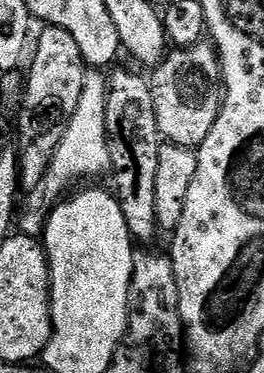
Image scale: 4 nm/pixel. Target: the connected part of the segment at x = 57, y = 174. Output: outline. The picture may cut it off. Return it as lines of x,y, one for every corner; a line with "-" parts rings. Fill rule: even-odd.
99,71
88,72
81,99
77,103
77,111
65,131
65,139
61,139
61,147
57,147
57,155
53,155
53,163
49,163
49,171
45,171
45,179
36,189
26,194
27,202
24,205
22,202
18,210
17,229
27,237
42,238
49,215
55,210
55,206
80,184
79,180
83,180
83,183
90,182
87,181
90,177
99,177
111,168
105,127
108,78
103,76

